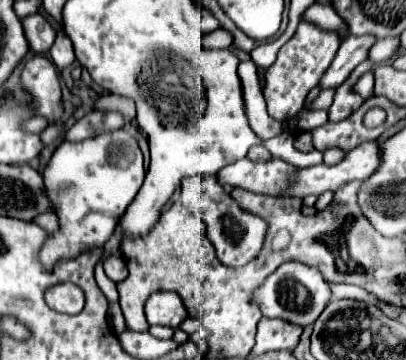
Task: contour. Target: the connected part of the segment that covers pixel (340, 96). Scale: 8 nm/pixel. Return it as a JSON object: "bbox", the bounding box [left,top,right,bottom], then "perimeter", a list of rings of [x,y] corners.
{"bbox":[328,62,372,122],"perimeter":[[[370,62],[358,64],[358,66],[352,70],[352,74],[348,76],[348,80],[344,80],[344,82],[340,84],[340,88],[336,88],[334,102],[332,102],[332,106],[328,108],[328,122],[340,122],[340,120],[348,118],[356,108],[360,108],[360,104],[362,104],[364,100],[362,100],[360,94],[354,92],[354,84],[356,84],[356,80],[358,80],[364,72],[368,72],[370,68],[372,68]]]}

